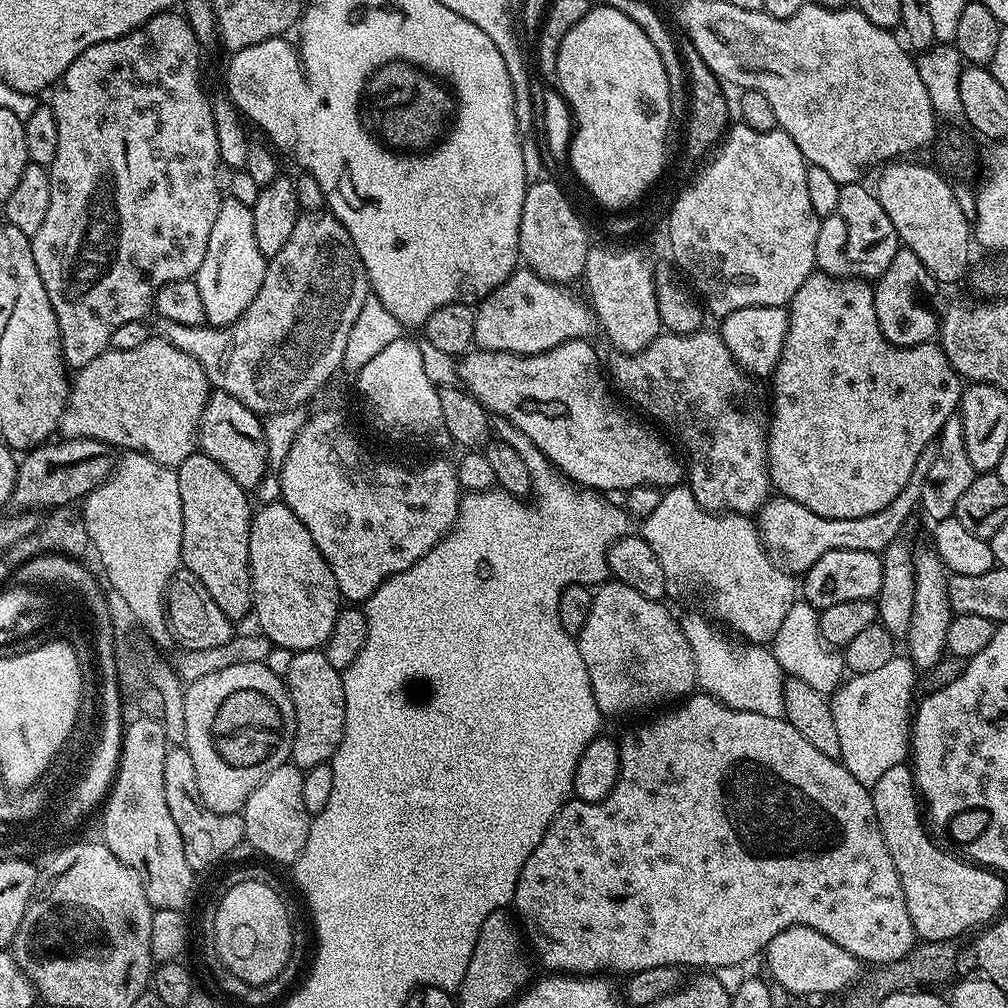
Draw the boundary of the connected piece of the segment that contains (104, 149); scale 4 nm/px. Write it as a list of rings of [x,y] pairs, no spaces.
[[[176,10],[159,12],[127,36],[98,42],[82,50],[82,54],[78,54],[78,58],[74,58],[74,62],[70,62],[70,66],[60,75],[51,93],[53,96],[50,107],[54,110],[54,118],[58,118],[58,155],[50,166],[50,210],[46,210],[46,218],[42,221],[38,234],[34,234],[30,239],[34,266],[38,266],[42,286],[46,286],[50,306],[58,318],[60,345],[64,363],[69,369],[84,368],[107,351],[110,348],[111,335],[118,326],[135,320],[143,321],[147,312],[153,311],[156,291],[168,282],[193,279],[202,266],[202,258],[206,258],[206,242],[210,242],[210,229],[214,227],[214,218],[218,218],[222,203],[222,184],[216,181],[216,167],[220,168],[222,163],[218,134],[215,133],[212,117],[213,101],[200,85],[200,53],[202,47],[185,17],[179,11],[176,13]]]

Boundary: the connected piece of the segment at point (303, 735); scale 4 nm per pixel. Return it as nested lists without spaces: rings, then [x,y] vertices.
[[[323,650],[297,652],[290,662],[286,687],[288,696],[292,699],[292,709],[296,719],[291,763],[305,770],[329,763],[342,742],[346,722],[346,698],[342,673],[334,670],[334,666],[330,666]]]

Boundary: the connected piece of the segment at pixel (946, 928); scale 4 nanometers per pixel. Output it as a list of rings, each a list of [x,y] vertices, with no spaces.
[[[904,762],[891,767],[870,788],[870,791],[874,802],[874,814],[878,818],[882,838],[886,838],[886,850],[890,850],[890,858],[894,858],[894,870],[898,870],[898,878],[902,882],[902,894],[906,894],[906,910],[910,910],[910,922],[914,926],[917,937],[924,942],[952,940],[955,936],[970,931],[971,928],[979,929],[987,925],[1001,911],[999,908],[1004,904],[1005,877],[967,859],[955,860],[950,853],[943,852],[928,837],[928,832],[920,821],[922,804],[918,799],[916,778],[911,767]]]

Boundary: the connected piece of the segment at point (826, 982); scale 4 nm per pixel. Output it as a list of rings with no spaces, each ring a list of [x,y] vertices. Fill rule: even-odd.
[[[801,924],[782,930],[782,934],[774,934],[766,949],[767,956],[767,975],[793,997],[824,996],[827,992],[843,993],[857,983],[859,976],[856,975],[859,974],[860,968],[862,969],[861,961],[842,950],[842,946],[818,934],[818,930]]]

